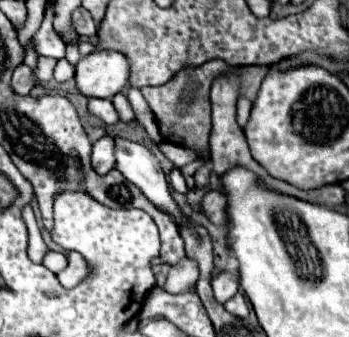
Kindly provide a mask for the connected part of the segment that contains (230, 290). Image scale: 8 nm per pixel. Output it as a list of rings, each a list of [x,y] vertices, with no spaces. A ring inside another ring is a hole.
[[[220,272],[212,280],[212,290],[214,298],[218,304],[224,304],[238,292],[238,272]]]

